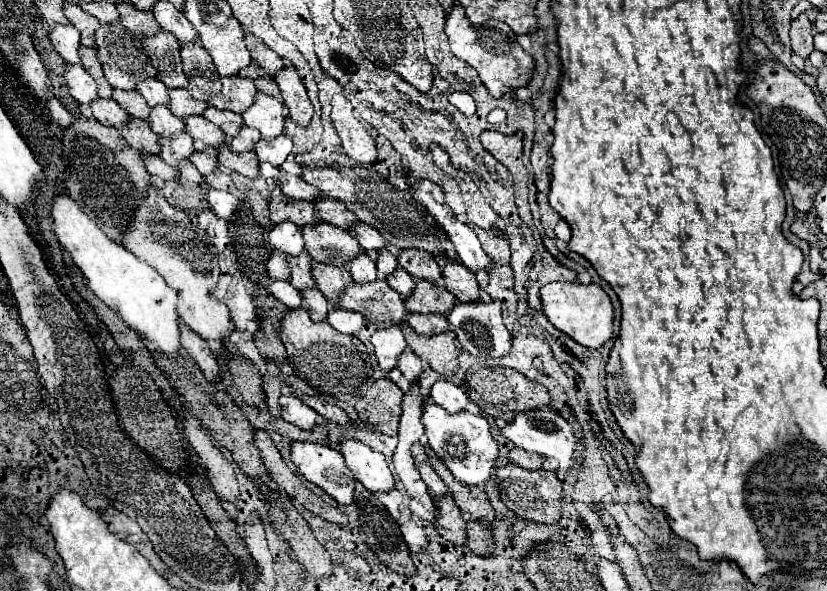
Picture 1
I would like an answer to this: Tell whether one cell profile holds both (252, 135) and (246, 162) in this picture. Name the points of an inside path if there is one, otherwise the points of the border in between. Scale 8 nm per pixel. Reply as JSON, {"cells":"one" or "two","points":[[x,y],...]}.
{"cells":"two","points":[[228,145],[229,149],[232,149],[235,153],[238,154],[247,151],[254,151]]}

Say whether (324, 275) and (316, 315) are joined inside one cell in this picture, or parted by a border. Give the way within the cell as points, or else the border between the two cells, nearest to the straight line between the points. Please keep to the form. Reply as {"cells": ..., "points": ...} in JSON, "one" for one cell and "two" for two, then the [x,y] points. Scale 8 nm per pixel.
{"cells":"two","points":[[316,289],[320,290],[320,292],[324,294],[326,300],[328,301],[328,304],[331,306],[331,309]]}

